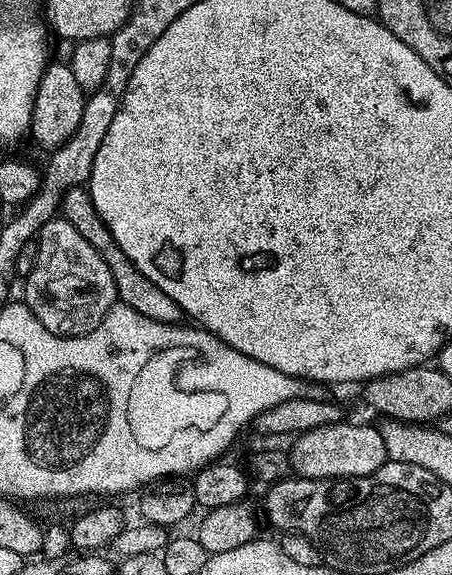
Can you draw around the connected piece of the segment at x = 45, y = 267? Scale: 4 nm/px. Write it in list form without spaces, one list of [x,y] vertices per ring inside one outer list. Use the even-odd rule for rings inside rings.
[[[60,216],[53,218],[47,224],[43,224],[43,228],[37,234],[33,251],[33,267],[28,274],[24,275],[23,282],[25,282],[25,295],[23,295],[25,305],[39,320],[39,324],[43,324],[43,328],[47,328],[53,334],[58,334],[60,338],[77,338],[80,334],[90,334],[105,319],[107,312],[117,302],[115,280],[111,280],[111,272],[107,268],[107,264],[103,264],[103,256],[99,256],[99,252],[95,252],[95,248],[91,248],[91,244],[87,244],[87,240],[83,240],[82,234],[76,228],[71,228],[69,221]]]

